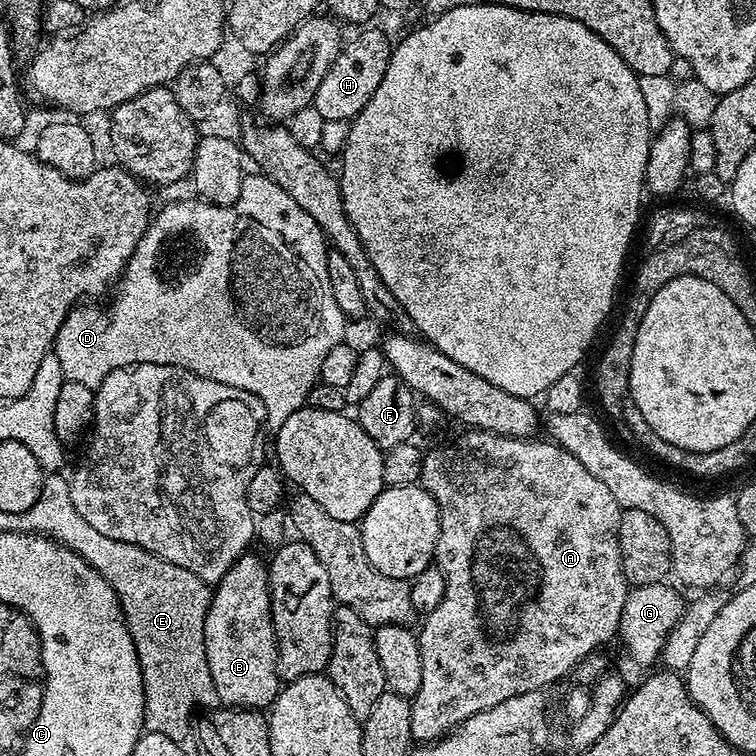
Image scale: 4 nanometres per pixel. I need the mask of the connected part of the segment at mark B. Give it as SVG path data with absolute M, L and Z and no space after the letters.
M245 554L236 559L234 566L230 566L230 570L226 570L226 574L215 585L204 623L204 645L206 646L206 662L210 666L210 678L214 678L214 690L218 690L220 704L229 708L268 710L276 700L276 695L280 693L282 677L279 668L276 667L276 632L272 628L272 603L268 593L268 565L263 559L260 561L258 557L252 555Z

